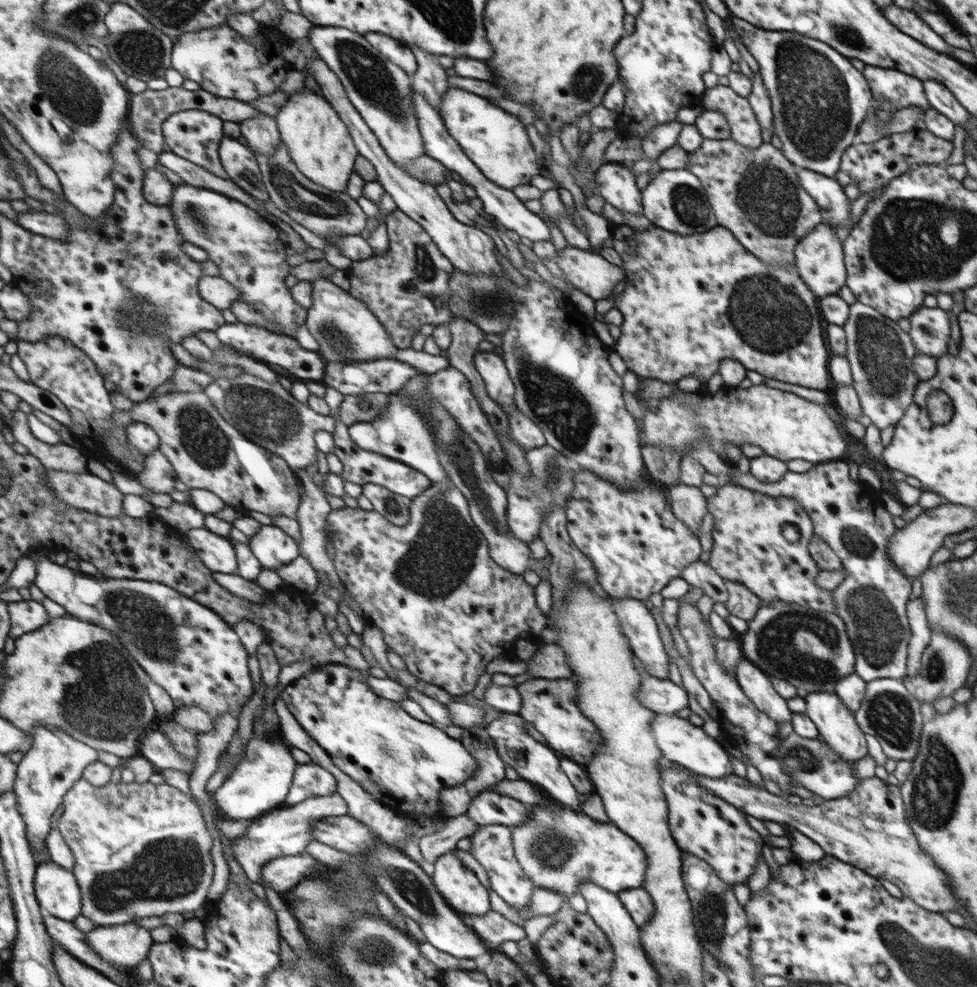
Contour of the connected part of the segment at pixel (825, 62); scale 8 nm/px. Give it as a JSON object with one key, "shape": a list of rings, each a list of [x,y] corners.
{"shape":[[[731,16],[730,20],[742,44],[759,64],[759,73],[771,100],[776,145],[794,166],[835,178],[840,170],[842,156],[853,146],[854,135],[857,134],[859,125],[872,111],[872,89],[864,73],[854,66],[849,57],[814,37],[790,31],[758,28],[757,25],[750,24],[750,21],[734,16]]]}

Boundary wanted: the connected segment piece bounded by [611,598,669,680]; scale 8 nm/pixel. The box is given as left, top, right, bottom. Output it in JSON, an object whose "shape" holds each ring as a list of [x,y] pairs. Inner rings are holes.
{"shape":[[[611,598],[613,609],[618,614],[618,620],[621,620],[622,632],[629,640],[634,655],[644,664],[646,675],[659,678],[660,680],[668,679],[669,656],[664,650],[664,645],[659,636],[658,624],[642,601],[632,598],[614,599]]]}

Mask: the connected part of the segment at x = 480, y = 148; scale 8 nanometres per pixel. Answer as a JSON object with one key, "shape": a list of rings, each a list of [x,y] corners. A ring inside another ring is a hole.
{"shape":[[[448,88],[442,97],[439,114],[462,152],[494,184],[512,191],[518,184],[528,184],[532,176],[540,174],[542,166],[534,156],[522,122],[506,110],[490,104],[486,98],[460,88]]]}

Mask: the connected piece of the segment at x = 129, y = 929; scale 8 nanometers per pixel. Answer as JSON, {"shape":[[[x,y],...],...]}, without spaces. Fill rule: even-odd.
{"shape":[[[135,922],[112,926],[98,926],[88,932],[90,944],[117,967],[139,966],[149,958],[155,945],[152,932]]]}

